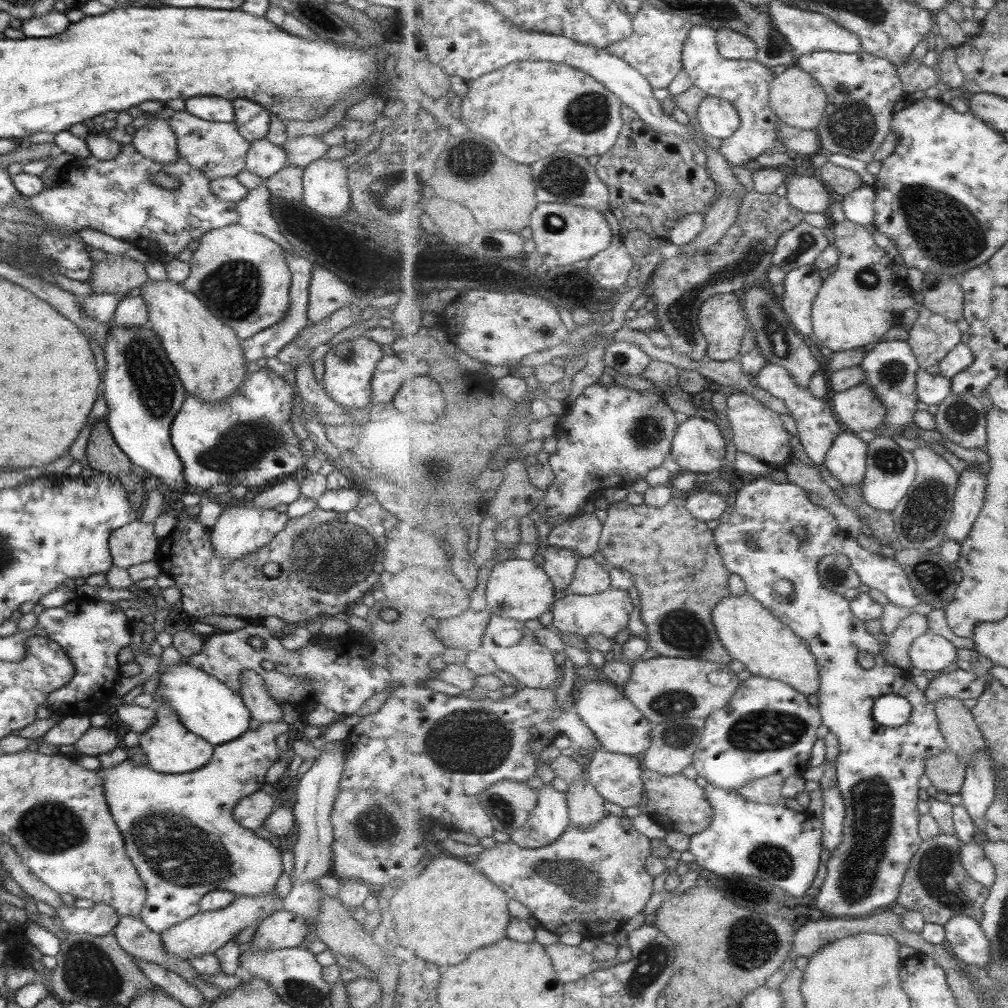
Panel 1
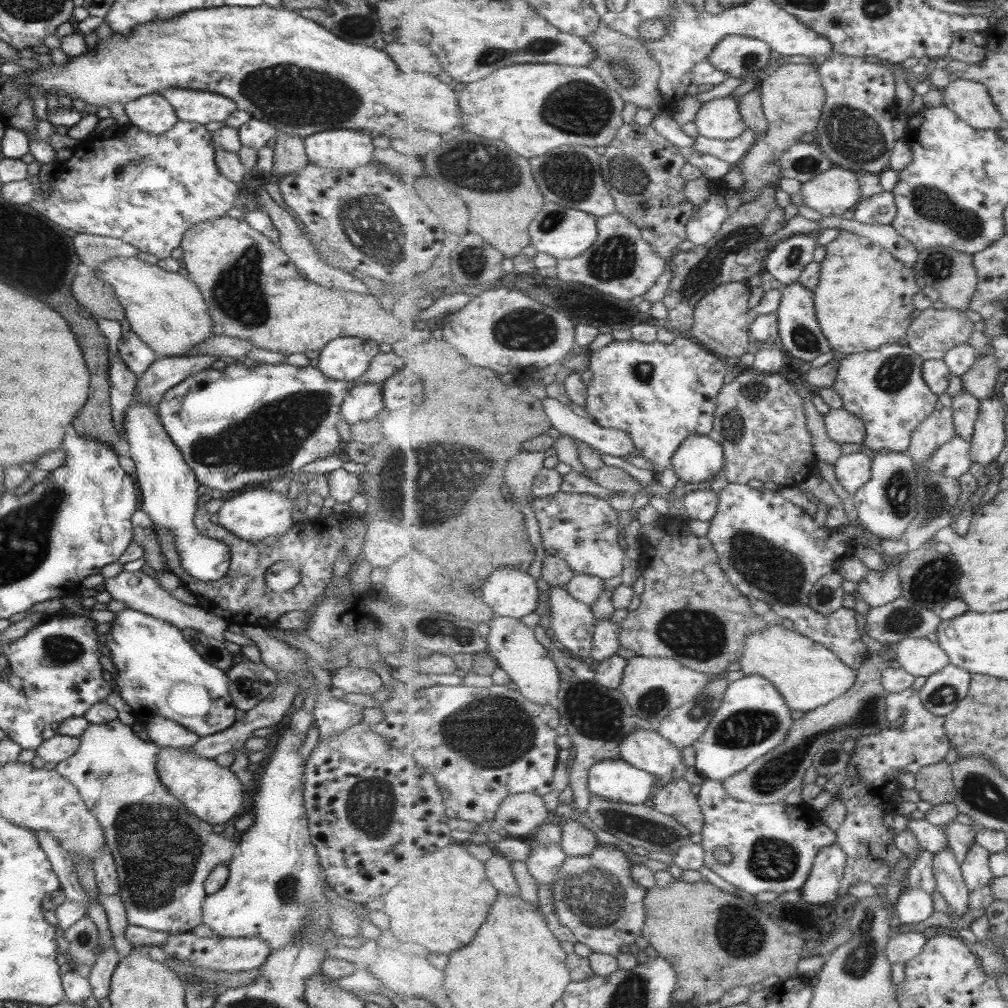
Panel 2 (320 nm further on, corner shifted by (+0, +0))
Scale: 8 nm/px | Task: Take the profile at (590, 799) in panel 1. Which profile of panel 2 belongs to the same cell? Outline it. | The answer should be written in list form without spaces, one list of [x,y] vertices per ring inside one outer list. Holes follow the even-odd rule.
[[[575,819],[562,826],[562,833],[562,849],[568,856],[587,856],[601,845],[591,829]]]

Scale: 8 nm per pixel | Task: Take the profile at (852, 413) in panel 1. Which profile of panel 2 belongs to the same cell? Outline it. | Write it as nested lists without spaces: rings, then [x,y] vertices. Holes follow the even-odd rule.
[[[845,408],[831,409],[824,415],[829,437],[841,444],[856,443],[861,445],[867,438],[867,428],[864,420],[855,416]]]

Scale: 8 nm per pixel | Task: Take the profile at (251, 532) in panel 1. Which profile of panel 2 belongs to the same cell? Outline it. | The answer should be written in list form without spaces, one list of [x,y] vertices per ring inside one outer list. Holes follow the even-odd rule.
[[[249,489],[223,502],[217,513],[217,524],[233,536],[247,542],[259,542],[272,536],[281,536],[291,528],[291,502],[286,495],[271,490]]]

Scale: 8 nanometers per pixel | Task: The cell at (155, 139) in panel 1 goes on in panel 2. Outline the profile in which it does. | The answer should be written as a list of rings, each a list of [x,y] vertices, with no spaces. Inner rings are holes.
[[[159,94],[139,96],[126,101],[122,107],[128,124],[152,135],[167,132],[178,121],[172,106]]]

